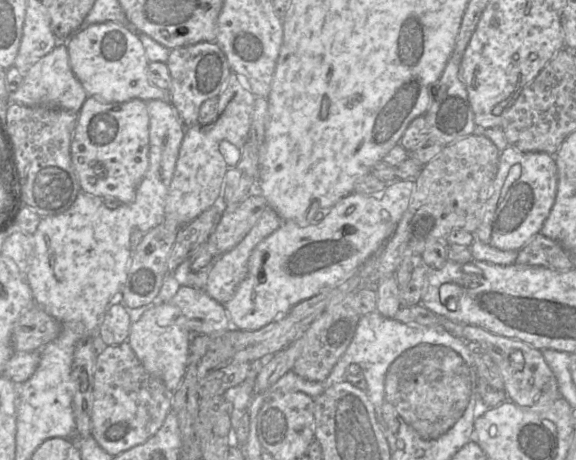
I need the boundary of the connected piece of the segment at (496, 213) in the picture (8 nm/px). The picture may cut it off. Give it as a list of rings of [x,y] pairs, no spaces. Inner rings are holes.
[[[508,146],[500,153],[497,173],[493,182],[492,192],[488,199],[481,224],[474,233],[480,241],[500,250],[519,250],[527,244],[541,228],[548,217],[556,199],[558,170],[554,155],[545,152],[523,152]],[[520,164],[522,172],[517,180],[509,175],[510,168]]]

